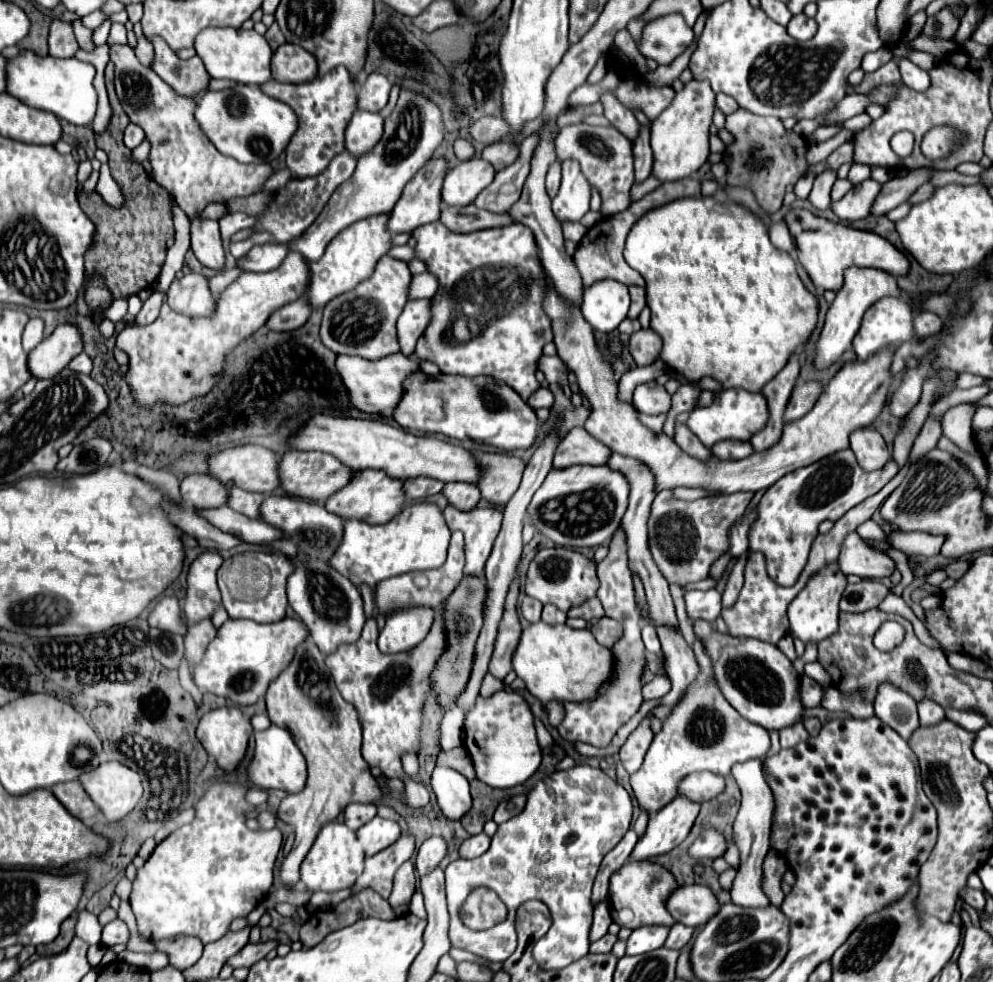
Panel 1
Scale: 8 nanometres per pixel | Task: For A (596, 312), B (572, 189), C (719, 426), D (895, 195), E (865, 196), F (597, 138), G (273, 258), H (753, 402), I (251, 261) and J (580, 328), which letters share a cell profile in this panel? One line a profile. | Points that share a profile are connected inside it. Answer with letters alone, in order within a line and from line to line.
A
B
C H
D
E
F
G I
J

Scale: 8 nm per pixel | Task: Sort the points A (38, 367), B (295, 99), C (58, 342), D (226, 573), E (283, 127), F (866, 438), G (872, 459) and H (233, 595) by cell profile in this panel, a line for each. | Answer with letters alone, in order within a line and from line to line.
A C
B
D H
E
F G

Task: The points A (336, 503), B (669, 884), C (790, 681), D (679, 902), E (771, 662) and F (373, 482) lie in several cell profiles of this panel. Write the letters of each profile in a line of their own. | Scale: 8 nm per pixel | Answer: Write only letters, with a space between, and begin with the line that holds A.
A F
B
C E
D

